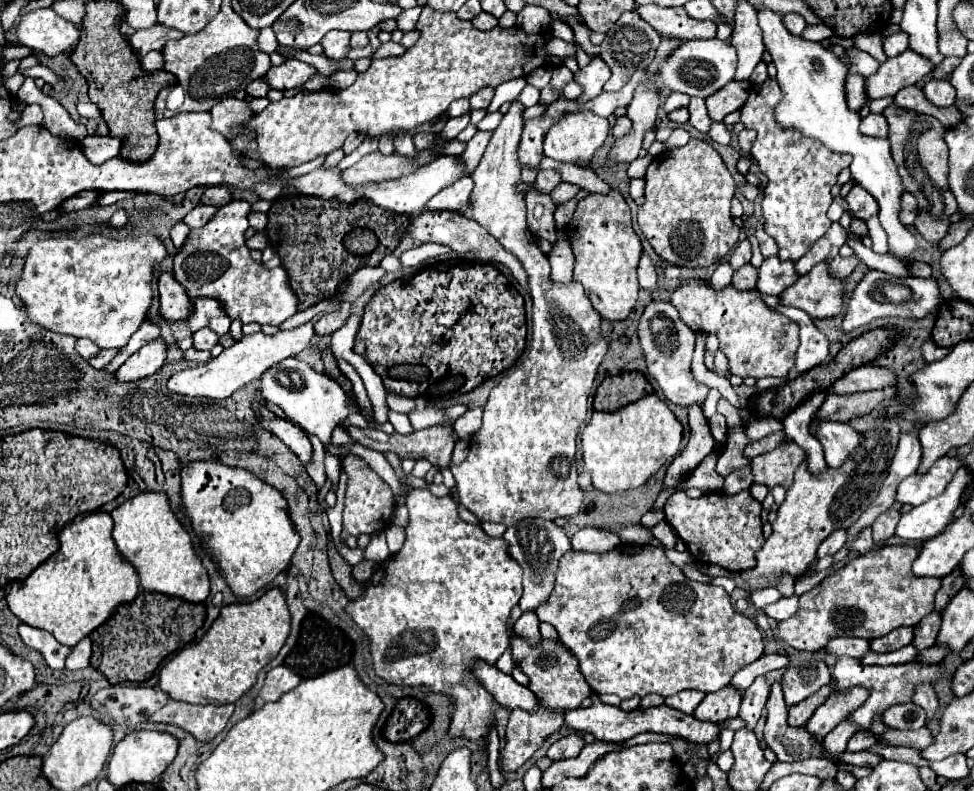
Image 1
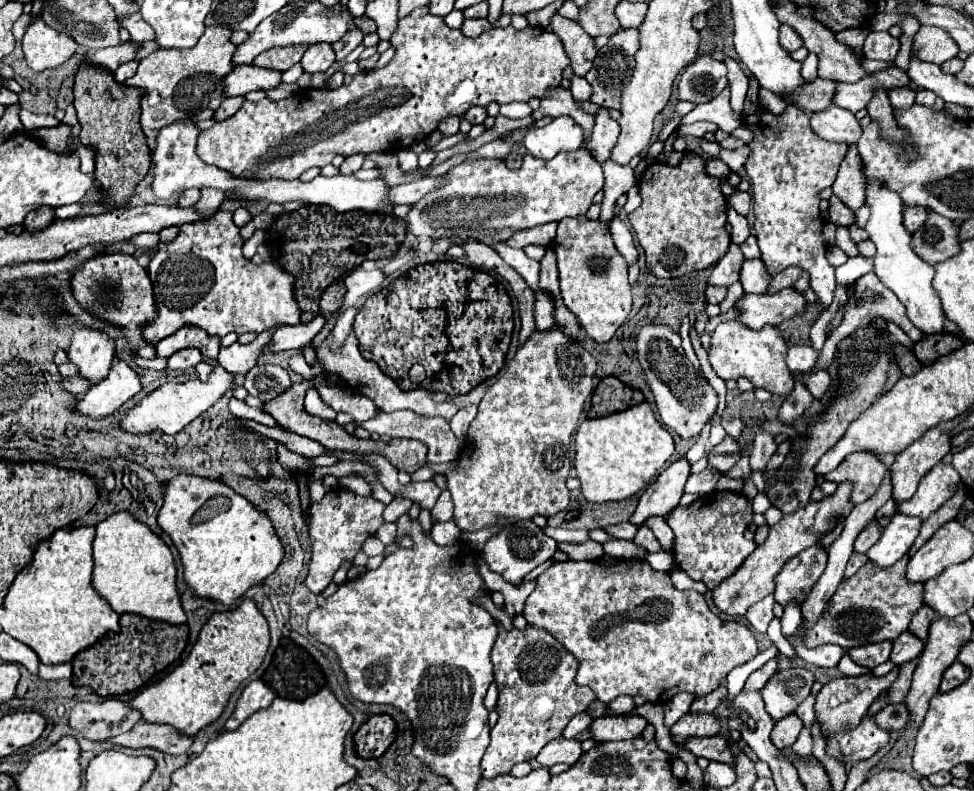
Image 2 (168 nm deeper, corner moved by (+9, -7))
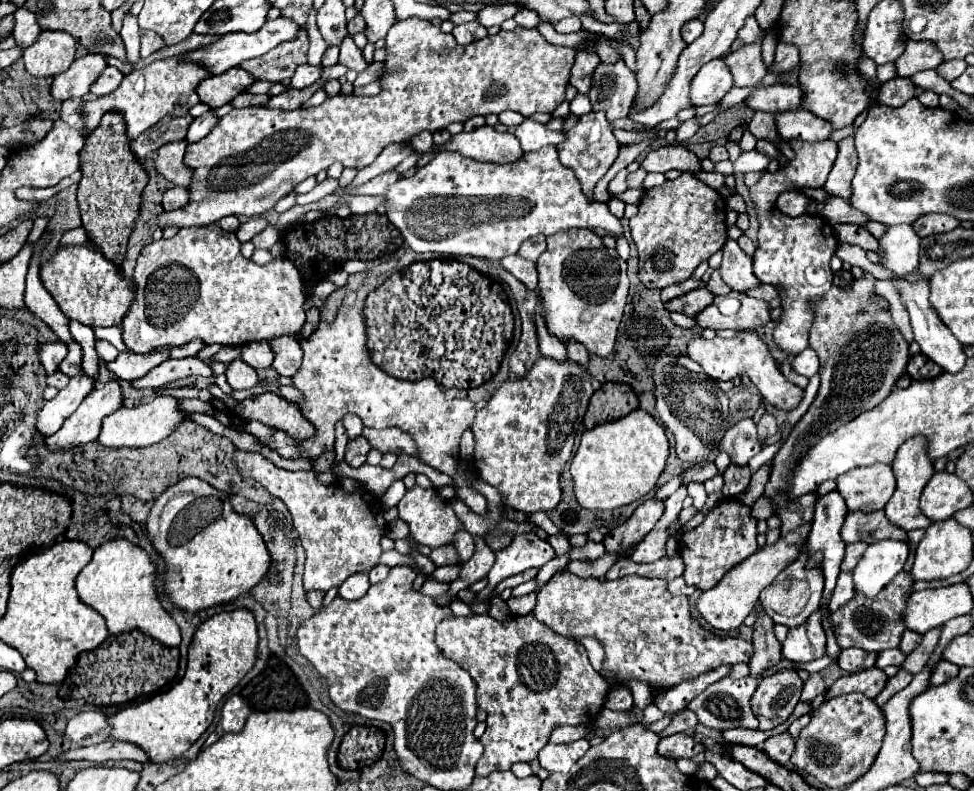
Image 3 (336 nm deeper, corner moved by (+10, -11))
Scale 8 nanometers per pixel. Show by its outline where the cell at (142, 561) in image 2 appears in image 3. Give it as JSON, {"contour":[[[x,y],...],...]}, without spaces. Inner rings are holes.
{"contour":[[[123,537],[109,539],[95,549],[93,559],[79,573],[77,593],[81,599],[85,599],[87,605],[91,605],[105,617],[109,633],[119,635],[123,631],[139,629],[145,635],[151,635],[153,639],[165,643],[167,647],[177,647],[181,643],[181,633],[175,619],[163,609],[159,601],[155,571],[155,563],[145,549],[133,545]]]}

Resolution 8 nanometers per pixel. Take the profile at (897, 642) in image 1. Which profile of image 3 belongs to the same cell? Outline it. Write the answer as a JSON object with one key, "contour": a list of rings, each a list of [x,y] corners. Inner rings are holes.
{"contour":[[[843,649],[839,657],[839,667],[845,669],[847,673],[859,673],[875,667],[875,661],[877,661],[877,653],[869,653],[861,649]]]}

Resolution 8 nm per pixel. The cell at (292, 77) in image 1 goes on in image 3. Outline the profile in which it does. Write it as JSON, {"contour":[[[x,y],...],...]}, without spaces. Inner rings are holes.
{"contour":[[[237,67],[237,69],[229,69],[221,75],[213,75],[209,79],[205,79],[199,87],[199,99],[201,103],[207,103],[211,109],[223,107],[225,103],[229,103],[235,95],[247,91],[251,85],[255,83],[253,75],[249,75],[245,69]]]}

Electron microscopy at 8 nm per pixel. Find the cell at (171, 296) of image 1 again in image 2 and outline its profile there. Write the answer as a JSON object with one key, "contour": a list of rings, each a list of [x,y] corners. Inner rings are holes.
{"contour":[[[96,253],[92,259],[84,261],[72,271],[70,285],[76,301],[102,321],[118,327],[142,327],[142,323],[154,319],[154,295],[150,277],[132,255]]]}

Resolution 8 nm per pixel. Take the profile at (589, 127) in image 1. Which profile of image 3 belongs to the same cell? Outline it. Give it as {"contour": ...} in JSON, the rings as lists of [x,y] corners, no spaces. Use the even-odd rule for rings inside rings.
{"contour":[[[525,119],[517,131],[515,131],[521,149],[527,151],[539,151],[545,145],[557,145],[561,141],[565,141],[565,133],[563,131],[549,131],[545,125],[535,123],[533,119]]]}

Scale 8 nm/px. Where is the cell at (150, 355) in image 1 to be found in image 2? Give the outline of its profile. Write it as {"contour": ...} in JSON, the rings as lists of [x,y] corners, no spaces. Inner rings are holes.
{"contour":[[[116,361],[110,367],[108,377],[94,385],[74,407],[76,413],[104,419],[114,415],[128,399],[132,399],[140,391],[138,375],[126,365],[126,361]]]}

